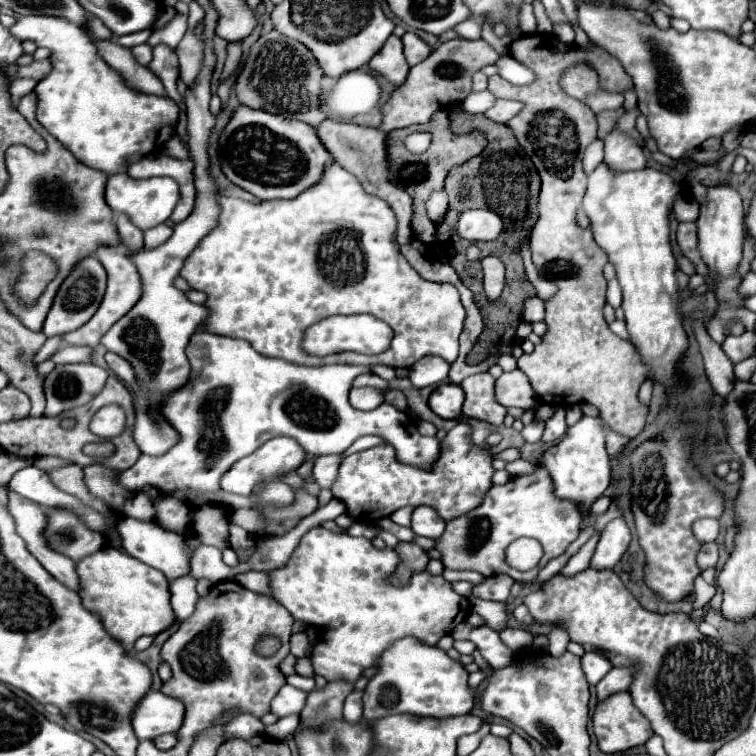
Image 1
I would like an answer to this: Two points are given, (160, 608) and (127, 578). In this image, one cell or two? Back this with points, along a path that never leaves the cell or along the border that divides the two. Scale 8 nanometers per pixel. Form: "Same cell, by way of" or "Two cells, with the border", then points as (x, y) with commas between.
Same cell, by way of (141, 595)

